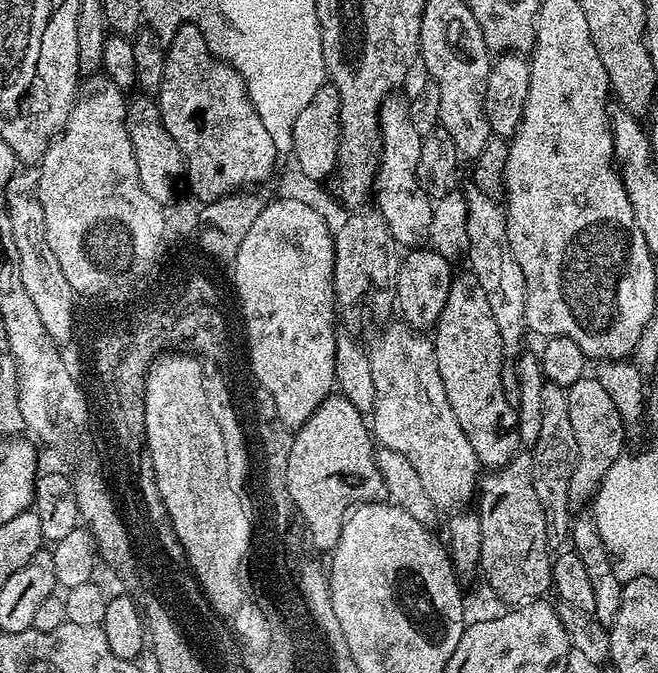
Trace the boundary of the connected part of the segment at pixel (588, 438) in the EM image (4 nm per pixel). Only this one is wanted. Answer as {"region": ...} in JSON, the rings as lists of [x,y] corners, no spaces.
{"region":[[[595,375],[579,376],[573,384],[567,385],[566,391],[570,426],[574,426],[576,439],[576,464],[572,467],[572,476],[569,478],[568,499],[576,505],[584,504],[587,500],[589,502],[590,498],[595,497],[611,464],[622,455],[626,427],[621,422],[610,395],[602,390]]]}

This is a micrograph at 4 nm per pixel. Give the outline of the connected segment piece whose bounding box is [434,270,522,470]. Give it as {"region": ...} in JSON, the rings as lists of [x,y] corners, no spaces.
{"region":[[[471,270],[453,275],[450,294],[442,314],[434,325],[434,347],[442,385],[462,426],[462,434],[474,446],[474,454],[485,469],[495,470],[510,463],[521,451],[517,428],[517,409],[504,393],[504,376],[500,373],[500,355],[506,352],[493,311],[482,285]]]}

